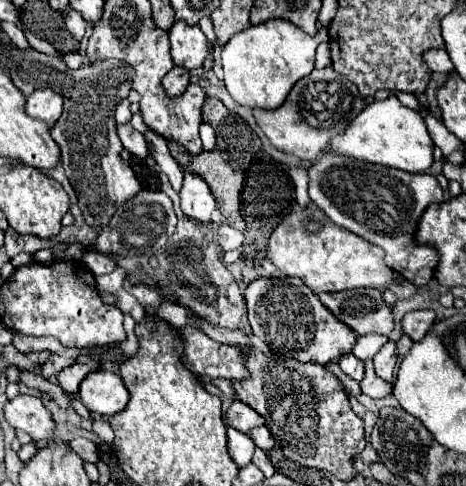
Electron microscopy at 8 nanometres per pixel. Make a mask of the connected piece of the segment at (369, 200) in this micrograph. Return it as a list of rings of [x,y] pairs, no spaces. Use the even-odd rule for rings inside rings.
[[[322,155],[308,169],[308,177],[310,199],[336,225],[382,247],[388,255],[388,265],[412,285],[424,287],[434,277],[438,253],[428,245],[414,245],[412,237],[424,209],[430,203],[442,201],[442,187],[432,175],[414,175],[382,165],[358,163],[356,159],[342,159],[340,155]]]

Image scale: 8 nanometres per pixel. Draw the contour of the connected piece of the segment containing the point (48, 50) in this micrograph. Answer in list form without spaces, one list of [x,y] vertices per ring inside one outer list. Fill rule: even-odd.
[[[26,33],[26,37],[28,37],[28,41],[30,41],[30,45],[36,49],[36,51],[40,51],[40,53],[46,53],[46,55],[52,55],[52,57],[62,57],[60,55],[60,51],[52,45],[52,43],[48,43],[48,41],[44,41],[44,39],[40,39],[38,35],[34,35],[34,33]]]

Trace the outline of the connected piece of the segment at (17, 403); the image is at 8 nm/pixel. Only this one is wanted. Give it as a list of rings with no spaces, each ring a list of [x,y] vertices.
[[[18,395],[10,399],[4,407],[6,421],[20,431],[26,431],[34,441],[52,441],[54,439],[54,419],[46,409],[42,399],[32,395]]]

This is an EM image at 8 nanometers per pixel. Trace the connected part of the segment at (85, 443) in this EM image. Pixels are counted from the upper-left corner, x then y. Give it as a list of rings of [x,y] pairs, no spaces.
[[[77,438],[74,441],[68,443],[68,447],[78,453],[84,461],[90,461],[90,463],[96,463],[100,460],[99,449],[97,445],[94,445],[90,439]]]

